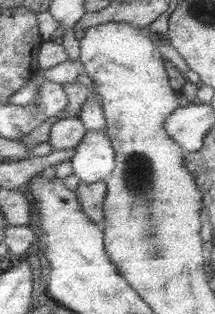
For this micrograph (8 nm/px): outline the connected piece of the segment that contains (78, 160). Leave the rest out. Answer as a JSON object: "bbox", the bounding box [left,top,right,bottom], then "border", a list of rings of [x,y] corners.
{"bbox":[71,131,116,183],"border":[[[108,131],[88,132],[71,159],[74,174],[84,183],[105,181],[116,167],[116,156]]]}

